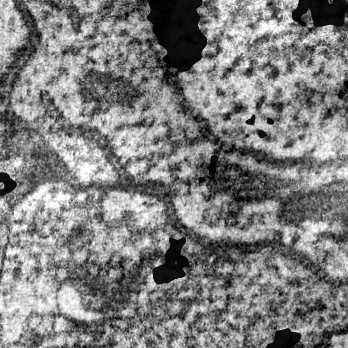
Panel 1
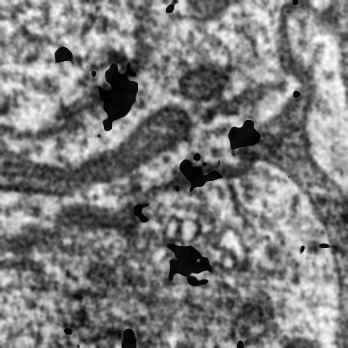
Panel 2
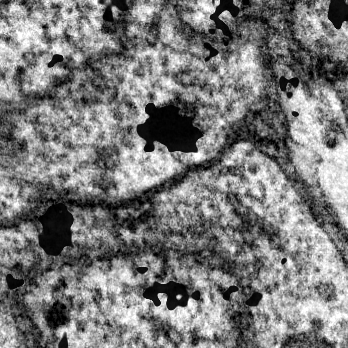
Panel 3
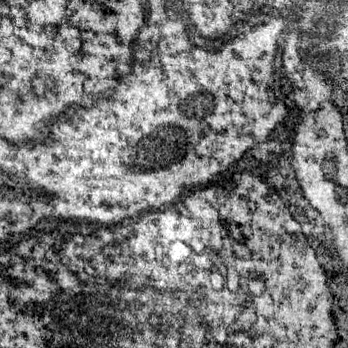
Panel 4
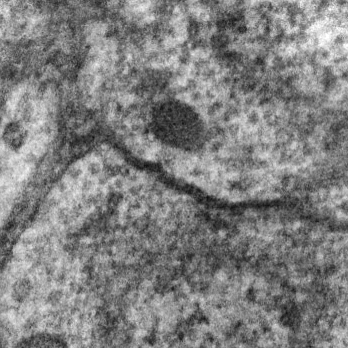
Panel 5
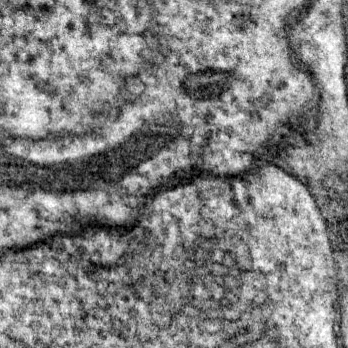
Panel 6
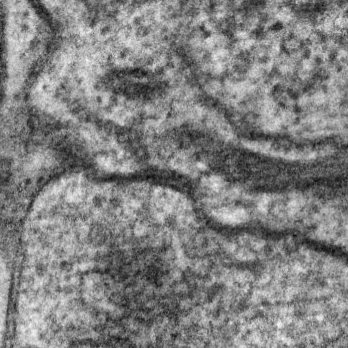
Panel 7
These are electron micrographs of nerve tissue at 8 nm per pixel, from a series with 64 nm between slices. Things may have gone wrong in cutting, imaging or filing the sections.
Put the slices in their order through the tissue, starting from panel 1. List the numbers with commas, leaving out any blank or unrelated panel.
1, 7, 6, 2, 4, 5, 3

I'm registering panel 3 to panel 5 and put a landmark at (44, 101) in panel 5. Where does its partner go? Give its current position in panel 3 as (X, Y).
(303, 101)

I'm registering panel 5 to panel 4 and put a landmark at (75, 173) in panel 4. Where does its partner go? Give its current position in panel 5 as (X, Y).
(266, 158)

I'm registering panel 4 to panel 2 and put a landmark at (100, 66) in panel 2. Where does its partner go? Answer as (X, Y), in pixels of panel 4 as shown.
(99, 83)

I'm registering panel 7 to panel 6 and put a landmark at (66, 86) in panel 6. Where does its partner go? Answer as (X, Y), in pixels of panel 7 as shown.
(281, 86)

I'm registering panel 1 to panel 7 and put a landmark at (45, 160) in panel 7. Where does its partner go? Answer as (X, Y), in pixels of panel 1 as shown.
(27, 165)

